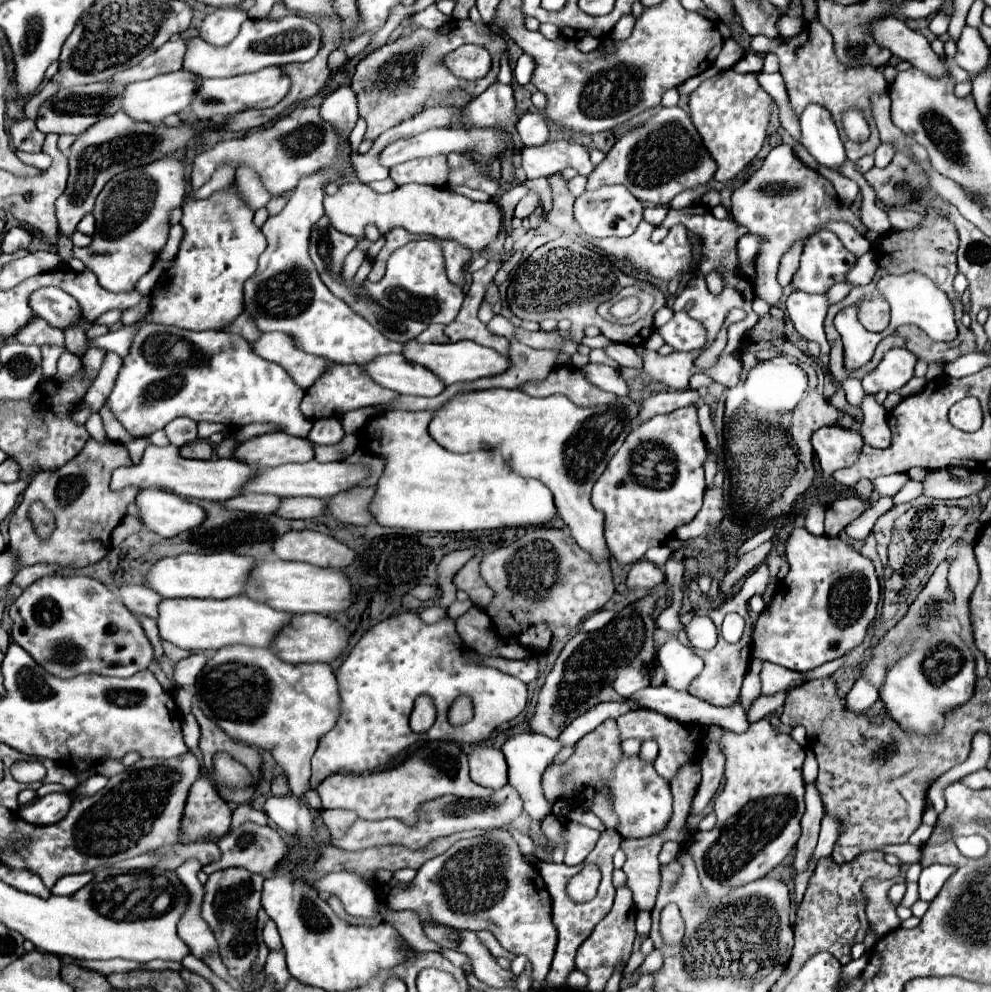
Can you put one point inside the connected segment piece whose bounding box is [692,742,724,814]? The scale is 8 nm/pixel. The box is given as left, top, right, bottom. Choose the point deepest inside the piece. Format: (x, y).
(712, 762)

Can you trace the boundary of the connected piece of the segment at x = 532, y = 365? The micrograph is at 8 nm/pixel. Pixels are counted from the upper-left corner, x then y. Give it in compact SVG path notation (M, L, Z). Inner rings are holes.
M510 340L512 366L508 374L496 378L482 378L482 390L486 388L520 388L526 382L538 382L554 370L554 354L550 350L534 350L518 340Z

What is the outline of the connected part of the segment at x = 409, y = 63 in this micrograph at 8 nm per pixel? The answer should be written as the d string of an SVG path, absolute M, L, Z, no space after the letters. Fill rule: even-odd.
M470 18L450 20L438 30L416 28L410 34L404 34L398 40L388 42L386 46L378 48L376 52L372 52L370 56L362 58L356 64L356 70L350 78L350 88L354 90L358 98L360 116L368 124L366 138L376 140L384 130L398 126L404 120L410 120L412 116L422 112L426 100L434 94L446 94L454 88L460 88L468 92L472 98L476 98L488 86L496 82L496 76L500 72L500 58L506 52L508 52L508 44L500 34L492 32L492 28L486 24L474 24ZM462 44L478 44L478 46L484 46L492 54L494 58L492 70L482 80L474 80L474 82L460 80L452 76L452 72L442 64L442 58L454 52ZM380 72L382 72L382 80L380 80Z

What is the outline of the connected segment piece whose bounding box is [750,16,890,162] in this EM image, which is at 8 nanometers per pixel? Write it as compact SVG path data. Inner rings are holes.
M814 16L798 36L792 36L792 38L754 36L750 48L752 48L752 52L772 52L780 58L780 74L784 78L789 105L797 118L808 104L820 102L834 118L850 162L856 162L866 154L874 154L874 150L880 146L876 126L872 124L872 134L866 142L856 144L846 138L838 118L842 118L842 110L846 110L846 106L862 106L862 110L870 110L870 96L888 92L890 84L884 80L882 70L878 70L874 66L860 66L854 72L848 72L850 68L844 66L834 52L832 34L820 24L818 16Z

